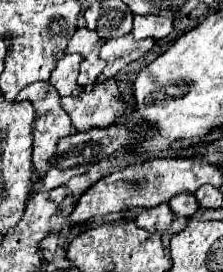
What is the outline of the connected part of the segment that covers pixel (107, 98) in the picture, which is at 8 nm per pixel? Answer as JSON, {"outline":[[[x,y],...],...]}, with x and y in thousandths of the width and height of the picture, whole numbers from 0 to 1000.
{"outline":[[[507,287],[471,294],[462,309],[417,309],[354,353],[274,360],[274,382],[354,485],[480,471],[525,441],[525,426],[570,412],[570,382],[534,360],[534,331]]]}

